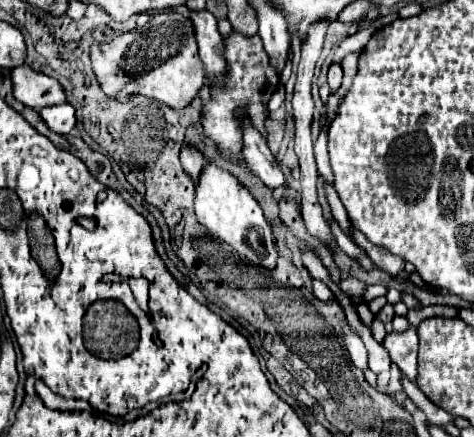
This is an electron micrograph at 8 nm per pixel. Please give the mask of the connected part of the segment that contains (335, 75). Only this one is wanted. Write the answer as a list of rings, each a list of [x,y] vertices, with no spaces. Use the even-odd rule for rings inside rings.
[[[339,64],[331,65],[327,75],[327,82],[332,91],[336,91],[342,82],[343,71]]]

